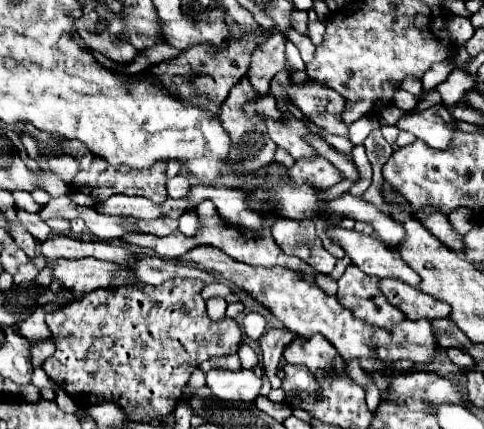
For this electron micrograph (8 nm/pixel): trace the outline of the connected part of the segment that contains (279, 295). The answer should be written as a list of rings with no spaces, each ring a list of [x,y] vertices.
[[[197,246],[183,254],[183,262],[195,262],[199,268],[209,272],[225,274],[225,280],[229,280],[233,286],[237,286],[241,292],[249,294],[253,300],[257,300],[265,310],[269,310],[277,320],[295,336],[309,338],[313,334],[323,334],[341,354],[343,360],[351,358],[409,358],[413,362],[429,362],[435,352],[435,338],[431,322],[427,320],[403,320],[391,328],[391,332],[371,326],[363,320],[357,320],[349,308],[345,308],[337,296],[329,296],[323,288],[319,288],[315,282],[309,282],[301,278],[297,272],[287,268],[257,268],[247,266],[243,262],[237,262],[229,258],[225,252],[215,250],[213,246]]]

